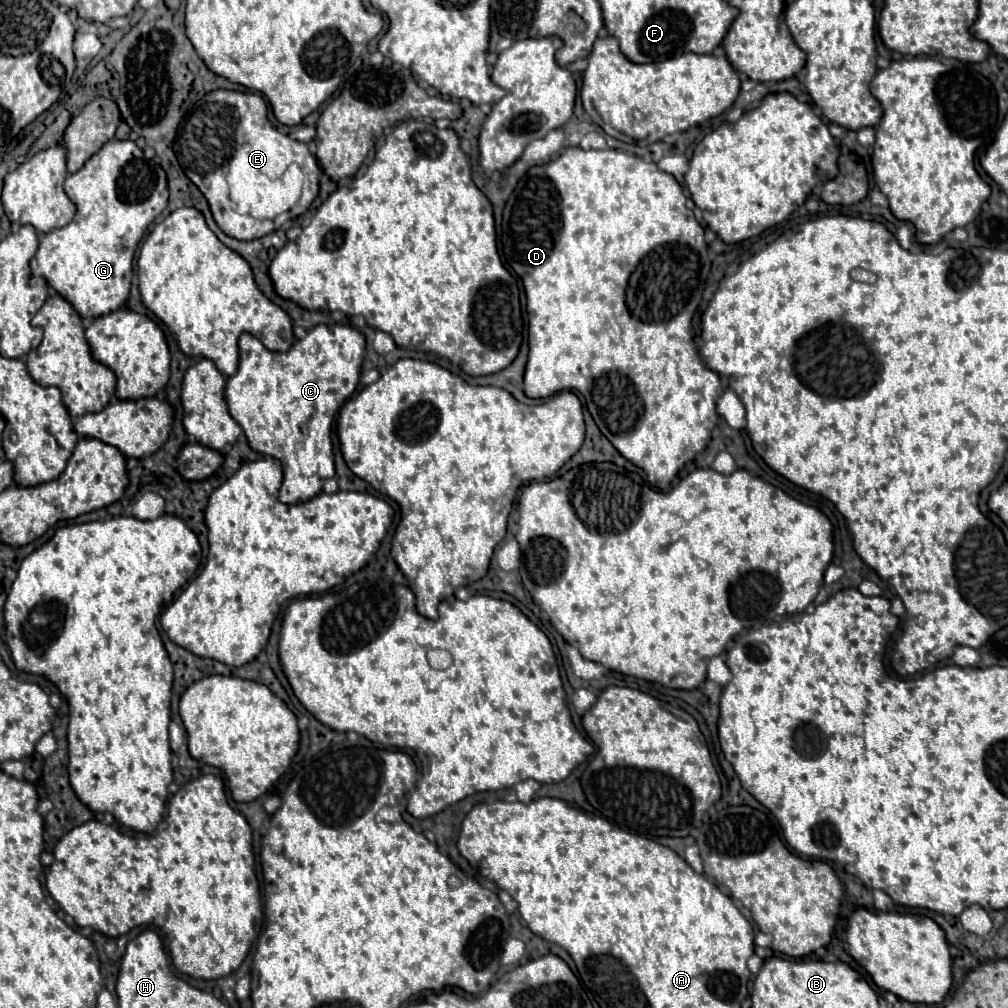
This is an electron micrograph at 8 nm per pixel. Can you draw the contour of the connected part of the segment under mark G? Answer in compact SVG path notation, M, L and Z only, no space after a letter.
M113 139L105 143L77 173L69 175L65 181L65 193L77 205L75 213L75 231L69 225L53 229L39 239L39 249L31 259L33 279L45 277L47 283L65 297L81 317L101 317L111 311L117 311L125 305L131 289L133 279L133 257L137 251L139 241L143 239L147 227L155 221L155 217L167 207L169 191L167 191L167 177L161 165L147 161L143 151L137 147L135 141L119 141Z

